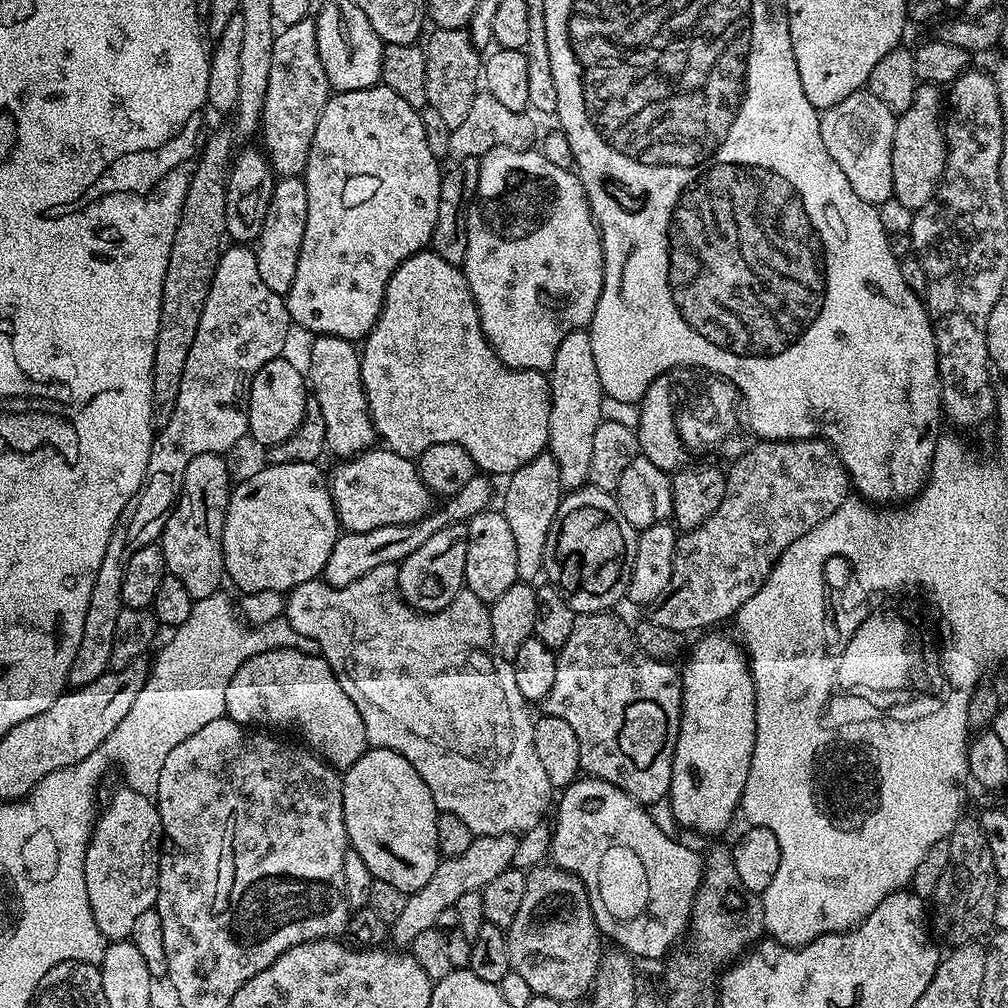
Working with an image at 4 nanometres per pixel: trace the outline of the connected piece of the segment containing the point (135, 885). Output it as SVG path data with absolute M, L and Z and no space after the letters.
M121 786L116 793L108 800L108 805L99 809L98 815L92 825L92 837L88 843L86 850L86 890L90 894L90 906L94 910L94 920L98 922L98 930L102 930L105 941L127 940L134 930L134 921L142 914L146 914L146 910L155 908L156 899L158 898L158 878L160 877L160 862L162 859L162 848L160 852L160 844L164 840L164 827L160 821L160 811L156 808L155 799L151 796L143 796L134 791L134 789Z

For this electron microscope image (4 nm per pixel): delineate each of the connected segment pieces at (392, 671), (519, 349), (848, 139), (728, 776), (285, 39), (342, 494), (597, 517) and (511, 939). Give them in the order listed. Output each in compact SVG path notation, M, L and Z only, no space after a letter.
M387 564L386 566L374 566L374 570L370 570L370 574L362 574L362 578L358 578L358 582L350 582L350 586L342 586L341 588L330 586L322 578L302 582L302 586L293 588L291 592L287 593L283 619L288 620L290 626L294 626L294 630L298 630L298 634L302 634L316 643L319 655L323 656L334 670L342 690L346 690L346 694L350 694L350 702L354 702L354 706L358 706L358 714L362 714L362 722L366 726L366 738L369 745L373 748L389 748L402 754L402 758L406 758L406 762L410 762L410 766L414 766L414 770L418 770L422 782L426 782L440 812L458 814L458 818L462 818L462 822L466 822L466 826L470 826L473 837L476 838L511 836L529 832L534 825L545 819L544 811L547 810L548 803L550 803L549 808L553 803L554 789L550 778L546 778L546 769L538 758L538 750L534 750L534 716L528 713L529 701L520 696L518 682L514 682L512 662L502 658L502 654L498 654L498 646L494 646L494 634L490 630L489 605L480 600L478 594L461 590L442 610L417 612L402 598L398 586L399 573L397 565Z
M495 148L484 155L480 160L478 190L468 211L468 241L462 271L474 294L484 337L490 342L490 346L496 352L496 357L508 368L547 373L551 369L554 354L562 338L566 338L566 334L579 332L591 325L592 315L598 306L598 298L602 294L602 282L604 281L604 255L602 254L600 229L596 226L596 219L592 217L592 207L588 204L584 187L575 171L572 168L554 166L554 162L548 161L538 150Z
M867 90L850 94L850 98L820 112L822 142L830 158L838 162L838 170L846 174L850 186L854 186L854 194L858 194L862 202L878 206L893 199L892 151L896 118L897 113L892 112L890 106L886 106L886 102L874 98L874 94Z
M720 630L709 631L700 638L693 646L692 653L691 648L687 653L688 665L682 668L684 697L667 799L672 805L672 818L681 829L689 828L704 836L716 836L727 830L732 815L735 812L737 815L744 798L756 741L756 687L752 685L748 654L735 639L732 641L730 637L723 636Z
M315 19L285 24L276 33L270 58L270 82L266 82L266 102L262 117L263 151L277 177L299 176L310 158L314 130L326 106L330 89L322 58L318 58L318 34Z
M373 446L337 464L340 465L330 472L330 487L332 505L336 507L336 517L344 532L365 532L378 530L378 526L418 522L433 511L432 492L416 473L416 465L409 457L383 446Z
M591 486L569 491L560 501L558 514L546 538L544 566L547 579L563 592L568 605L578 614L615 609L615 604L620 599L623 601L628 594L630 574L634 570L637 535L637 528L626 522L613 493L603 492Z
M555 866L533 868L527 873L526 894L522 906L514 914L514 922L506 929L512 971L530 985L533 996L545 996L561 1002L576 1000L591 989L602 955L602 937L594 922L594 910L590 910L590 898L586 886L573 872Z

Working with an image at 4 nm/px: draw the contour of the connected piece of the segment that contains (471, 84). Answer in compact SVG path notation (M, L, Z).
M436 28L433 33L428 44L423 45L426 58L426 98L428 107L438 110L442 122L454 129L466 118L470 102L474 102L478 95L478 85L482 80L482 52L474 46L465 29Z

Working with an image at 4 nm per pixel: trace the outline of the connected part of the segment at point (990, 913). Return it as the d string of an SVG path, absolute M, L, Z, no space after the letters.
M961 817L949 836L948 845L950 862L930 902L930 922L935 935L953 948L981 939L980 936L993 927L1000 879L977 817Z

